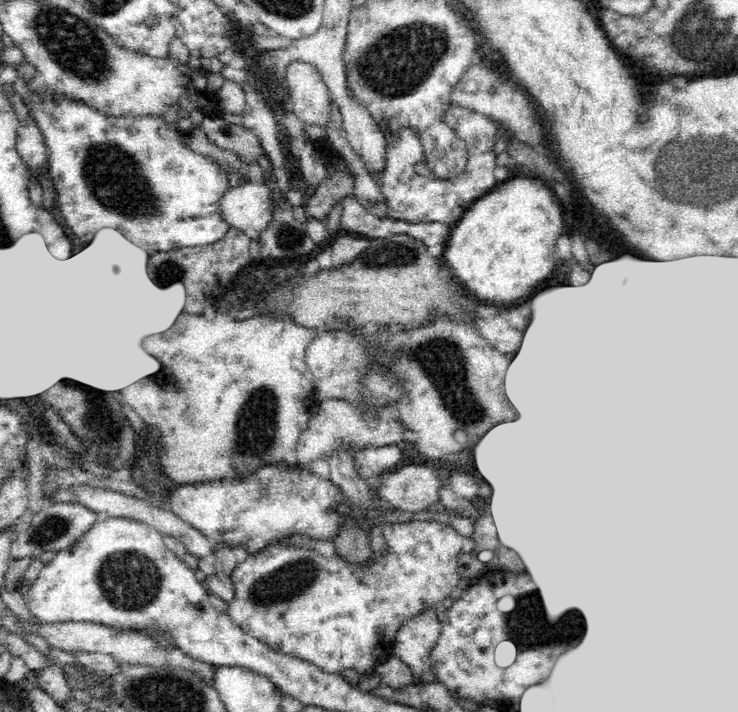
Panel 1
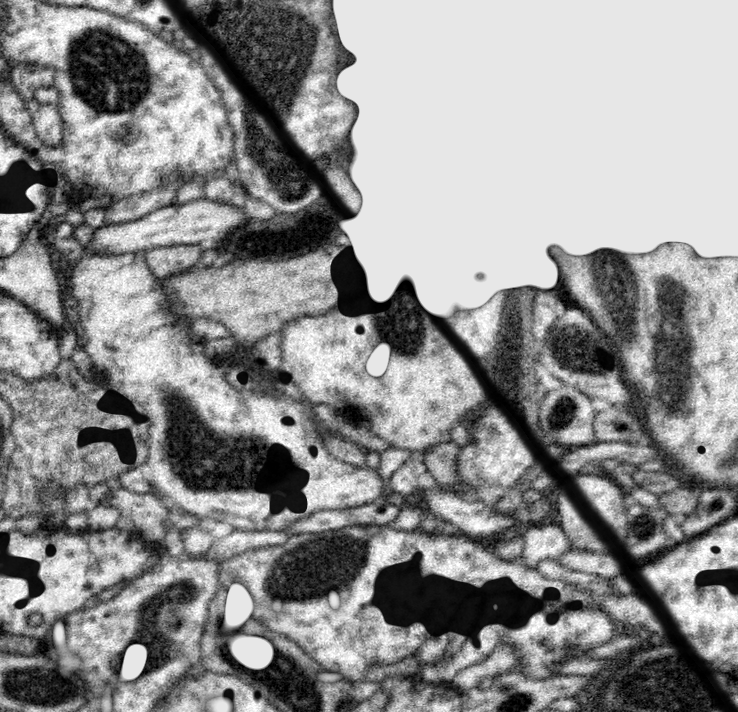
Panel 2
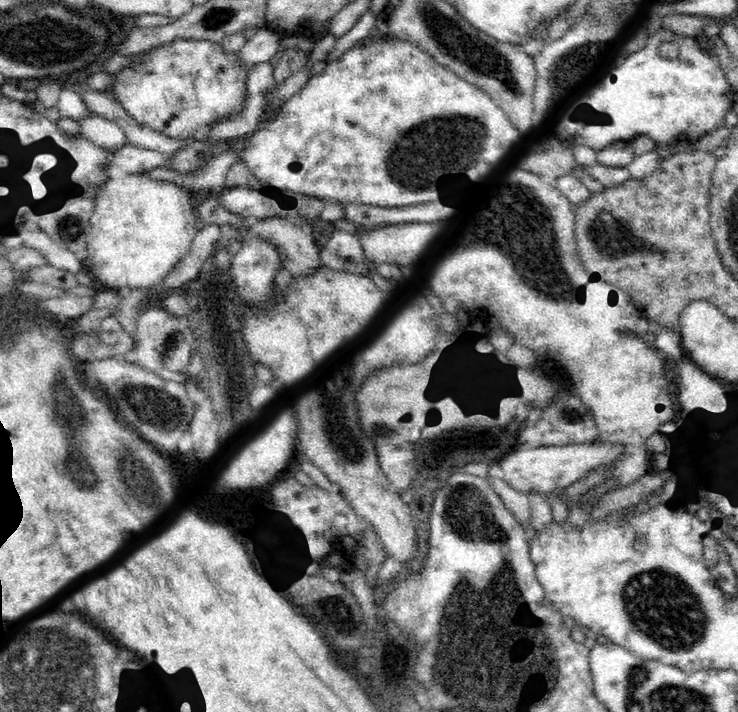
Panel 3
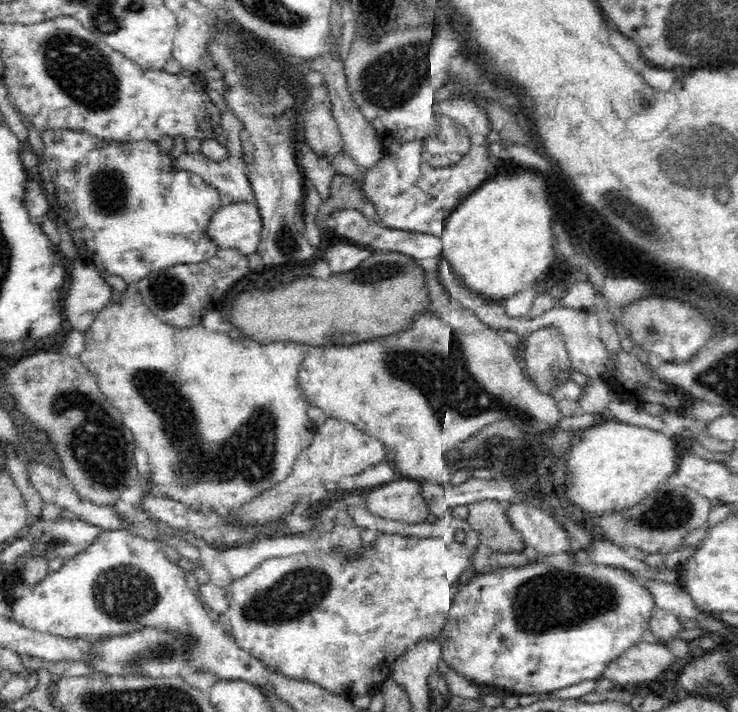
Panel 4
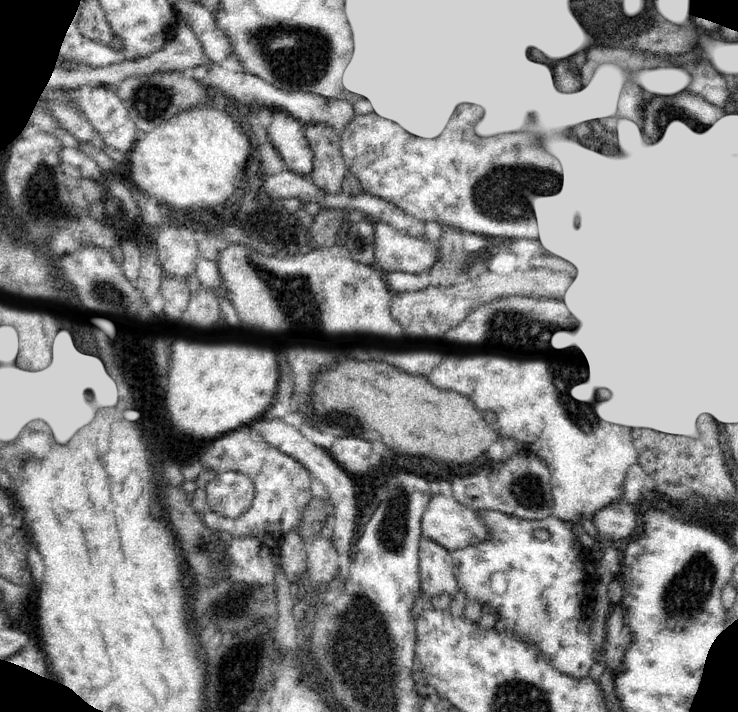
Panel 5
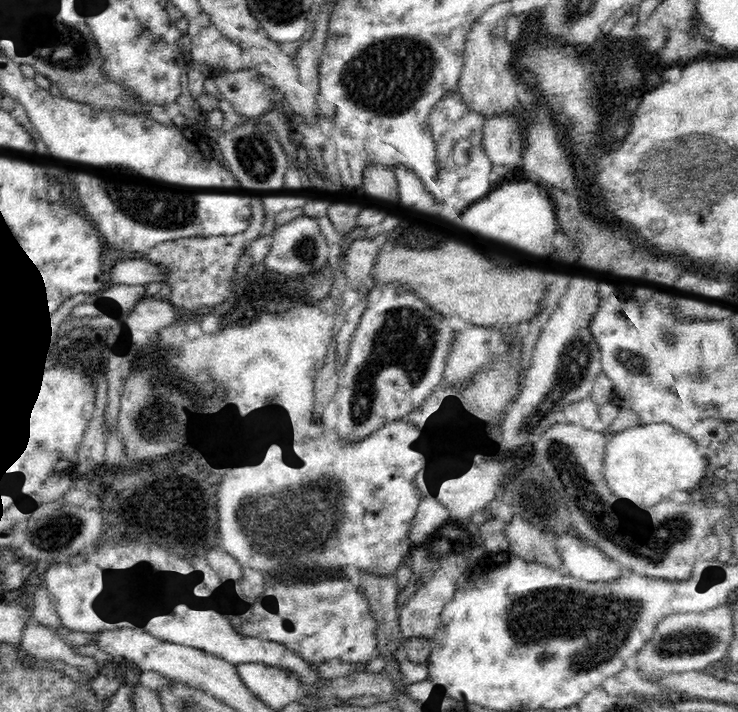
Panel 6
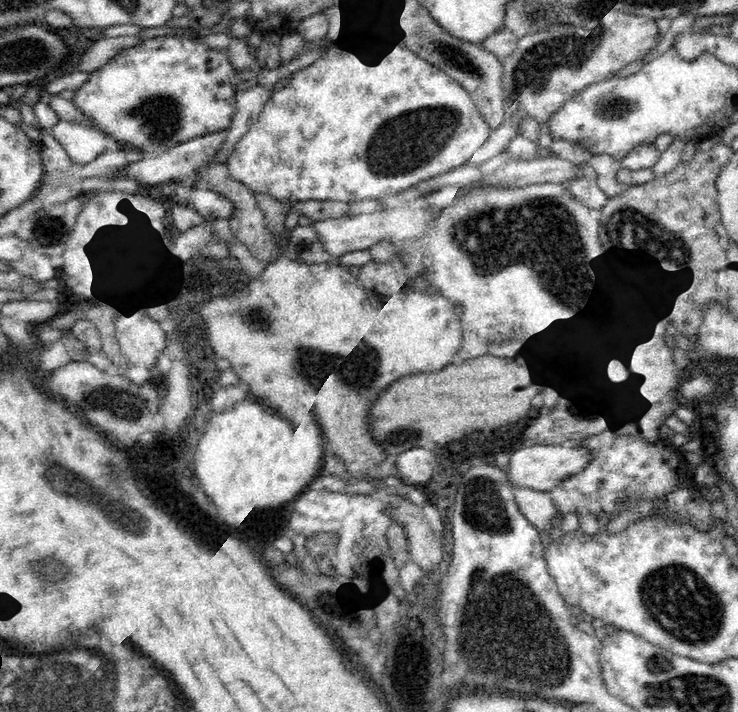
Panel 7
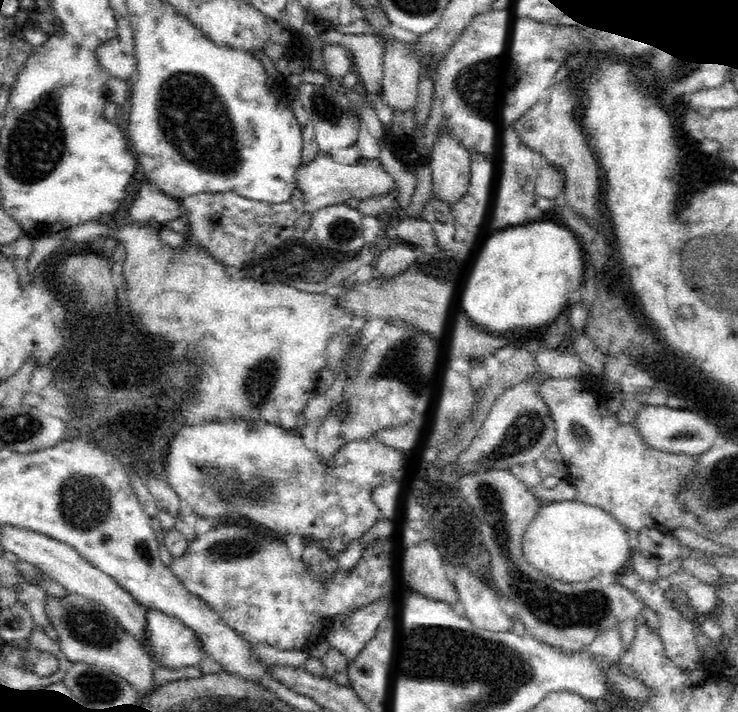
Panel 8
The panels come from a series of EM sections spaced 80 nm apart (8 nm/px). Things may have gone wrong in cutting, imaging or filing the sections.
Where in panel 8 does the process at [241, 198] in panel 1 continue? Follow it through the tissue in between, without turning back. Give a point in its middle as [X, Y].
[324, 182]

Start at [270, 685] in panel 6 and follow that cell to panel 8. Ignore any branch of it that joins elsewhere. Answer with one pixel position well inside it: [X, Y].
[173, 645]

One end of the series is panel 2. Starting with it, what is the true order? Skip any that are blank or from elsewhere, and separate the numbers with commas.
2, 3, 7, 5, 4, 1, 8, 6

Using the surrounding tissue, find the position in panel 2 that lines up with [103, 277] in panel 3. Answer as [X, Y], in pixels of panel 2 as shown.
[618, 481]

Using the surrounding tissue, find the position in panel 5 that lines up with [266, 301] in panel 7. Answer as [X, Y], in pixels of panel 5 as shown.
[310, 284]

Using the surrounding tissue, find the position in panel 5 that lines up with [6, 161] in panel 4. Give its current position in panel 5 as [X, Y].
[628, 680]

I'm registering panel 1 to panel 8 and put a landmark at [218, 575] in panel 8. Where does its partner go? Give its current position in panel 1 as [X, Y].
[276, 612]

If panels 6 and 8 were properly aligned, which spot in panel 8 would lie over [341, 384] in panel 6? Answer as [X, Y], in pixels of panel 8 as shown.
[338, 379]

